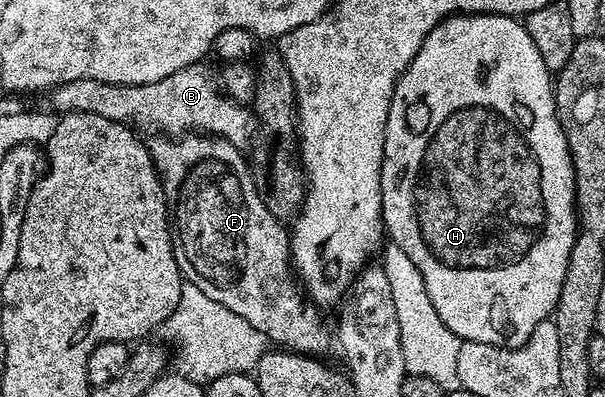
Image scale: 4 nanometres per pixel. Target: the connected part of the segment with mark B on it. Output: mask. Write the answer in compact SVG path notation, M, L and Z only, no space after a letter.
M203 64L186 66L173 72L173 76L165 76L165 80L140 86L118 86L101 80L69 80L50 91L51 102L60 115L89 112L124 124L155 122L159 132L170 132L175 136L198 132L224 138L240 148L246 147L251 129L257 126L252 111L224 92L205 67Z

